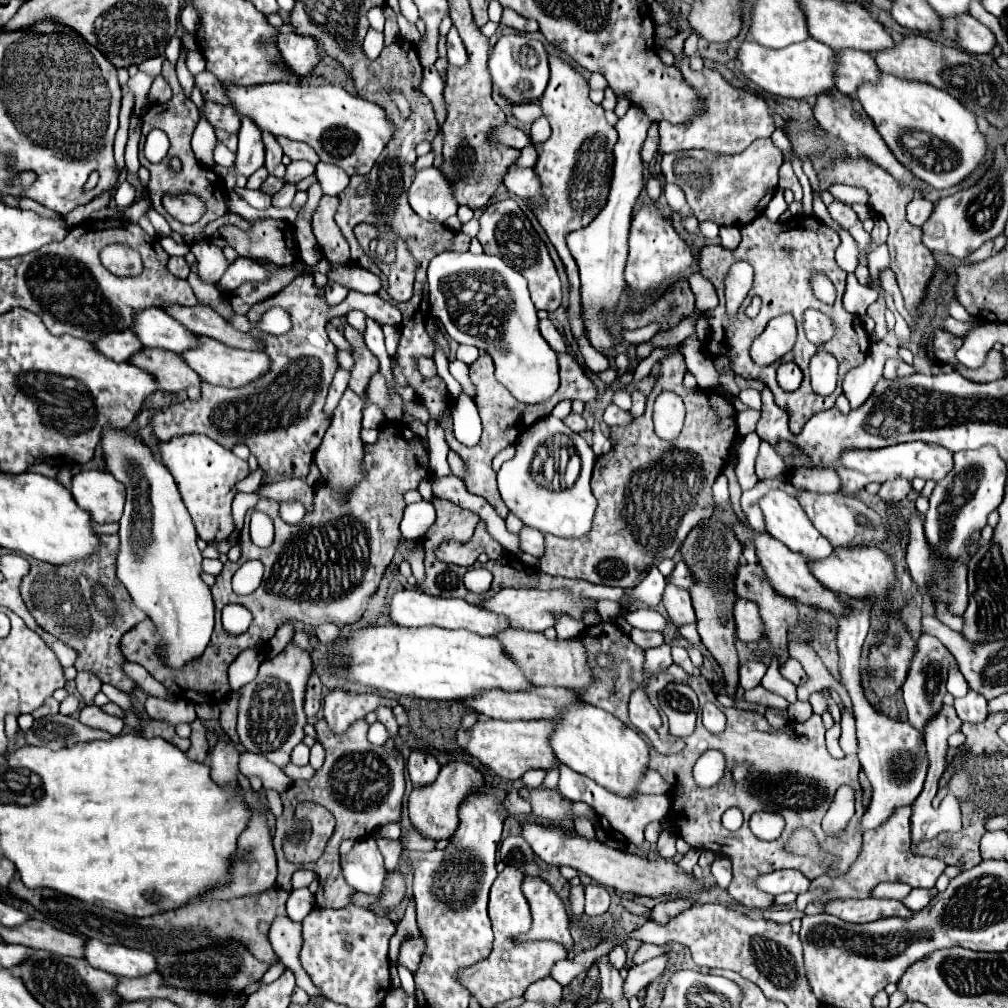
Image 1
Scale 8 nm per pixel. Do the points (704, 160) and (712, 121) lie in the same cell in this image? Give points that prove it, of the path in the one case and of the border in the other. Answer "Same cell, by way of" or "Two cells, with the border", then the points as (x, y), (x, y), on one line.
Two cells, with the border (661, 154), (703, 149), (719, 154), (739, 155), (753, 142), (759, 141), (761, 138), (771, 137)

